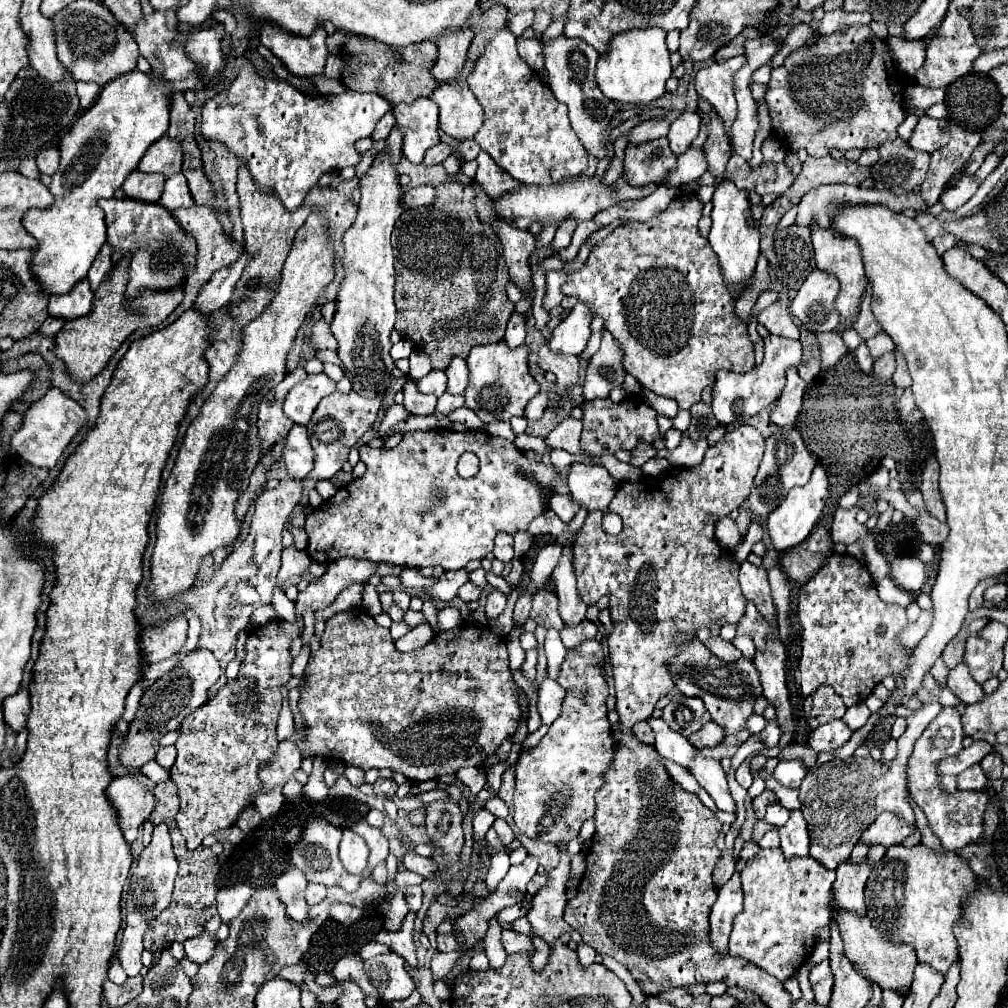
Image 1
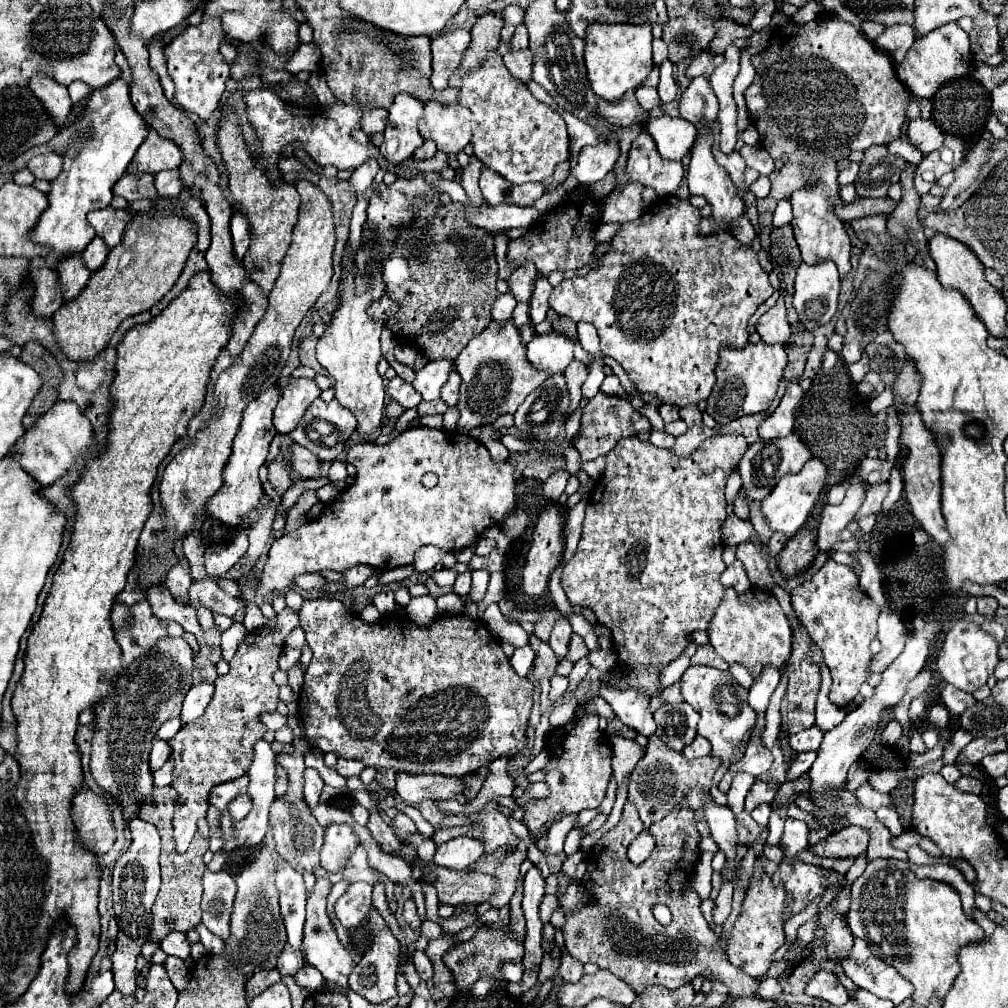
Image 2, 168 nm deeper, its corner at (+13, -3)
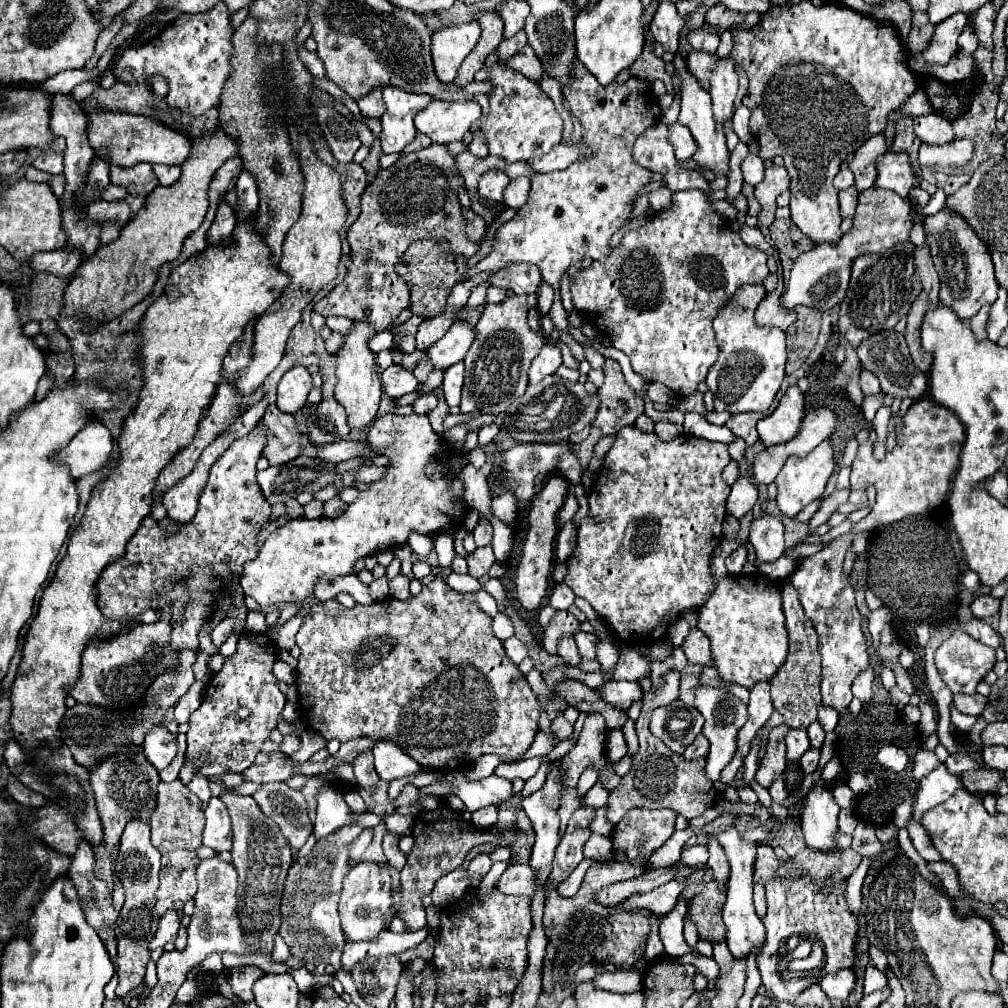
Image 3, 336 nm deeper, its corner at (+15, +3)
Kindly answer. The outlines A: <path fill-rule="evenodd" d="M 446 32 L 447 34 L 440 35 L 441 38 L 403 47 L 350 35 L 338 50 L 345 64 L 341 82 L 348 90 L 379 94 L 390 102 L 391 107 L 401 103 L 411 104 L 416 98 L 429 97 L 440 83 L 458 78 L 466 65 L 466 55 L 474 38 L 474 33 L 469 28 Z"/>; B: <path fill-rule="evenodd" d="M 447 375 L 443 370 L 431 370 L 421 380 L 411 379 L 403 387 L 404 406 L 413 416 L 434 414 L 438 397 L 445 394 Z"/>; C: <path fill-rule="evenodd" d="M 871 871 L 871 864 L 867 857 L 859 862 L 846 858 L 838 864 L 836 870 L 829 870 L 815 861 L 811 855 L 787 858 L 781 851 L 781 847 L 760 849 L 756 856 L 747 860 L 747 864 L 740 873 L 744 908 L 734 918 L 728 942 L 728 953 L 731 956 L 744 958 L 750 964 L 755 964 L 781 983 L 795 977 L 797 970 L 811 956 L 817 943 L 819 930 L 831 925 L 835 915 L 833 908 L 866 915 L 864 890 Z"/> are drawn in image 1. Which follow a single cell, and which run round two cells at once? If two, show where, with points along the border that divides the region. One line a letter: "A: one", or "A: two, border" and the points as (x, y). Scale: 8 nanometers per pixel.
A: two, border (435, 40), (437, 52), (436, 58), (430, 67), (430, 73), (440, 82)
B: two, border (416, 381), (416, 387), (422, 393), (438, 396)
C: two, border (836, 870), (831, 885), (833, 907)

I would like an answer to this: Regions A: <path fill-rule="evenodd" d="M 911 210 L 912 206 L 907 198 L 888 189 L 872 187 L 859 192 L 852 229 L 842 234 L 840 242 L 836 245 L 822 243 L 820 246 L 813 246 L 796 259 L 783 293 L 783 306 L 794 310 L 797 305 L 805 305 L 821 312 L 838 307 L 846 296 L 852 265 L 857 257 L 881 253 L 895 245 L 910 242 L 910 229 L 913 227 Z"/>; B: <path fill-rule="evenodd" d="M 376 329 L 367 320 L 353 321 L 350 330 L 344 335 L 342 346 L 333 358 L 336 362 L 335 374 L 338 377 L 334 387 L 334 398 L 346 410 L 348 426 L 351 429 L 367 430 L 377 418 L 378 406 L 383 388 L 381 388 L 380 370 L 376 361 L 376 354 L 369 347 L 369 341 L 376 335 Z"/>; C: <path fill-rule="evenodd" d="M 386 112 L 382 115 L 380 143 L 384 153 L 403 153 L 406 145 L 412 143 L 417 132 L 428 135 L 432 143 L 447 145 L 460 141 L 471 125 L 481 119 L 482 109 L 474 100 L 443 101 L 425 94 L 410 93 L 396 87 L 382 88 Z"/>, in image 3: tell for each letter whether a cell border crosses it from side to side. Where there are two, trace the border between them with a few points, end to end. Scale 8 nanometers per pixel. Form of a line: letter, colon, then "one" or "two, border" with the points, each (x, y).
A: one
B: one
C: two, border (432, 98), (413, 117), (413, 124), (417, 131)

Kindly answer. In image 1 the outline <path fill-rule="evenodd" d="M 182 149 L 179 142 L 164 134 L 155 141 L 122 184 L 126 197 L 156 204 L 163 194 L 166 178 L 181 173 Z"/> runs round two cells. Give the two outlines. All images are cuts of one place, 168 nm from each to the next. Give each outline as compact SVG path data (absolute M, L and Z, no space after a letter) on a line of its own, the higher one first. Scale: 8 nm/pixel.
M164 134L162 138L149 146L145 154L143 154L137 169L144 173L163 174L166 178L181 173L181 145L169 138L168 134Z
M136 169L122 184L126 197L133 200L156 204L163 194L166 176L159 173L144 173Z

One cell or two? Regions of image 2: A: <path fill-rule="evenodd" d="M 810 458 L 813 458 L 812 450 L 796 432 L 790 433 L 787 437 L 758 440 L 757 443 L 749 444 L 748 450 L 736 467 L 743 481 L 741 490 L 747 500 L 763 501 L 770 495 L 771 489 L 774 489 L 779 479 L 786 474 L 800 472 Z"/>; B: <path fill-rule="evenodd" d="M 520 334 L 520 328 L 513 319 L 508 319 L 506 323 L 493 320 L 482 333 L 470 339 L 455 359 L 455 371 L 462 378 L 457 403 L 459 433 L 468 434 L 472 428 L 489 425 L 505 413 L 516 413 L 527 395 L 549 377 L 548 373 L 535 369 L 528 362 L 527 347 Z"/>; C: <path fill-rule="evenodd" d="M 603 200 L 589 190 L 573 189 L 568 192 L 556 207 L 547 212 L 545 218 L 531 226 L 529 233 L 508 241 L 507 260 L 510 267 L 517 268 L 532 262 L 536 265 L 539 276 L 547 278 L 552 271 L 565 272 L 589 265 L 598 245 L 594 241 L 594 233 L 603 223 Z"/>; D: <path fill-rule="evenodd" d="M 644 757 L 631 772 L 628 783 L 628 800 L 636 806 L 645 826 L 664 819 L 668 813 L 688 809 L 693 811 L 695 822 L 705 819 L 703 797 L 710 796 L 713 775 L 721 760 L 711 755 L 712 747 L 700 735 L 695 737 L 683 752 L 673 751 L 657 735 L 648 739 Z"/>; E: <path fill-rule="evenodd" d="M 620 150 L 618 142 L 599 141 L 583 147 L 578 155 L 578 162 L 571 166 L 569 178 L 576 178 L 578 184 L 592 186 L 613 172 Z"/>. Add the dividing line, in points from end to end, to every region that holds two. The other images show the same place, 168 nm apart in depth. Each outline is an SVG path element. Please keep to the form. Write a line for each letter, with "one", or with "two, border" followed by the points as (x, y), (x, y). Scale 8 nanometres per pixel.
A: one
B: one
C: one
D: two, border (683, 752), (690, 759), (697, 756), (710, 755)
E: one

